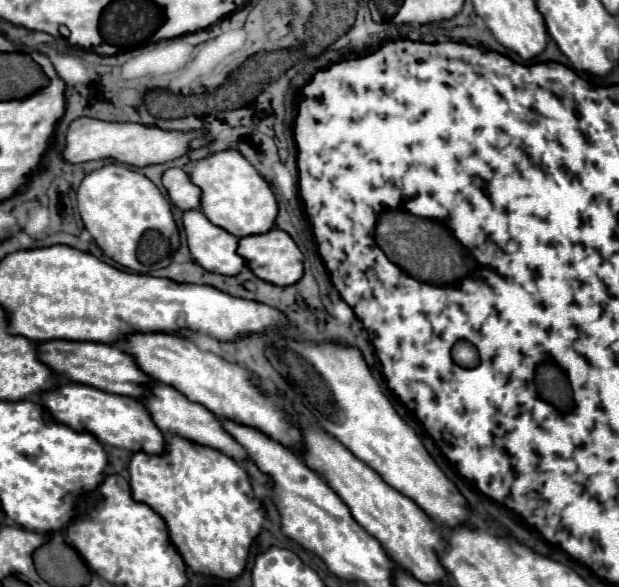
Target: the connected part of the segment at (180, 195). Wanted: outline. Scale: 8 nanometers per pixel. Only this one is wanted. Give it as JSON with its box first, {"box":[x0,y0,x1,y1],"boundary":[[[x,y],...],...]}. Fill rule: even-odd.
{"box":[162,167,200,211],"boundary":[[[178,167],[166,169],[162,177],[162,185],[166,187],[170,201],[182,211],[200,207],[200,187],[196,187],[182,169]]]}

